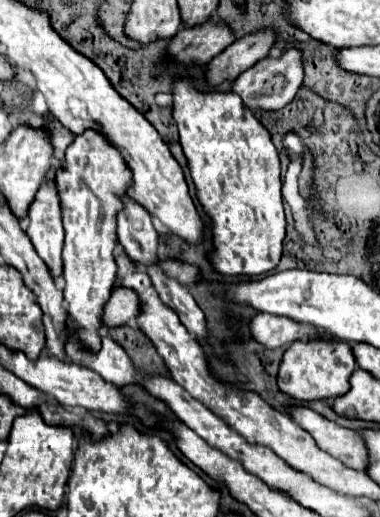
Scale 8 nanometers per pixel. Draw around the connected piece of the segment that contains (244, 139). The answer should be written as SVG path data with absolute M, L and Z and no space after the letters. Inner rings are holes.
M190 80L174 82L174 120L180 132L180 146L188 160L190 176L196 186L196 198L210 218L212 250L208 260L222 276L260 276L278 266L284 240L284 208L282 208L282 180L278 152L270 140L268 130L244 108L238 94L232 92L198 92Z

